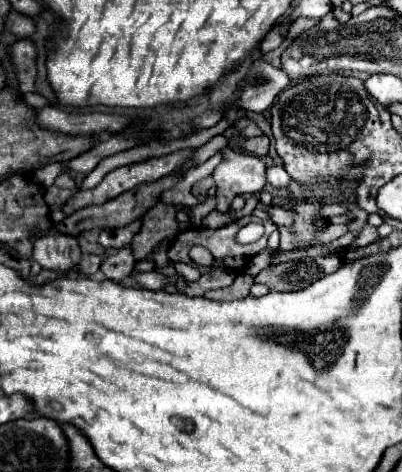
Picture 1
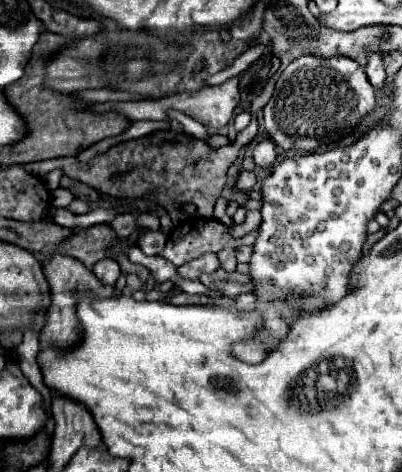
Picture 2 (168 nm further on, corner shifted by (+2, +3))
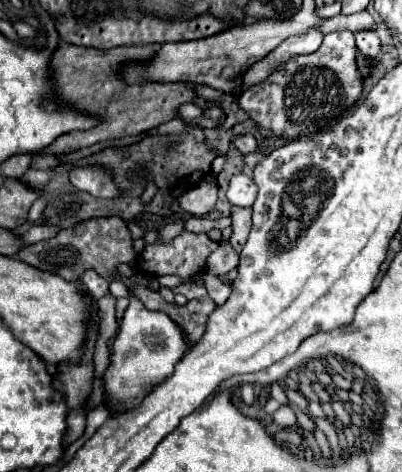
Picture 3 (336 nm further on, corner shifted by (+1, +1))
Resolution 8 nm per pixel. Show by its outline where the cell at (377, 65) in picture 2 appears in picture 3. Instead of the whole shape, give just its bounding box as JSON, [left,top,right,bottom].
[355,30,381,58]

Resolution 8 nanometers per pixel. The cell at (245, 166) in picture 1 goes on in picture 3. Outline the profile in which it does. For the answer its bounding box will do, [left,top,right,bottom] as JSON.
[229,174,257,208]

